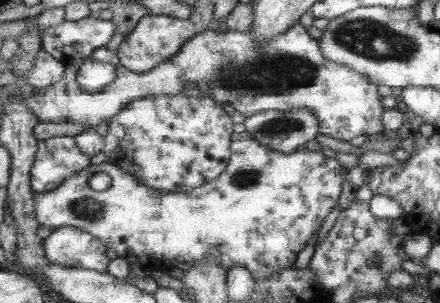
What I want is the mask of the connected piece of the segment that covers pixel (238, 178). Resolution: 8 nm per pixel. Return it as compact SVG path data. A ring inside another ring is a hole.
M247 130L233 134L230 149L232 150L230 161L217 180L200 186L198 189L180 193L152 189L144 182L141 182L134 174L129 174L126 170L119 168L118 164L103 162L99 165L92 165L92 168L82 170L79 174L68 178L59 188L36 194L36 219L41 226L48 226L51 230L61 227L75 227L87 231L89 234L94 234L97 238L104 241L109 248L112 248L117 256L127 258L130 262L139 260L143 267L151 269L154 273L163 271L163 268L173 267L180 267L185 272L193 268L195 264L202 262L204 258L214 256L227 270L234 266L243 266L248 268L255 278L268 278L268 276L278 272L278 270L294 266L298 261L299 253L316 238L317 230L319 230L320 226L323 226L325 218L333 212L333 206L339 204L339 198L343 194L343 182L345 182L345 167L341 166L339 160L327 157L321 151L308 150L306 146L299 147L291 154L273 150L270 146L265 146L262 142L253 139L252 134ZM99 172L108 173L111 178L110 187L104 191L95 191L89 186L91 176L95 176Z

